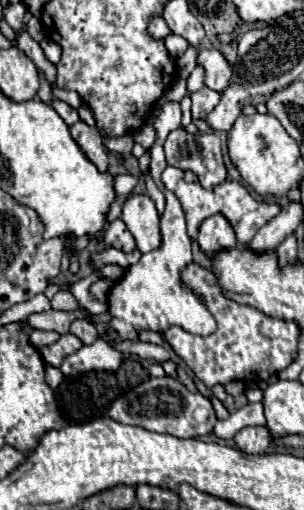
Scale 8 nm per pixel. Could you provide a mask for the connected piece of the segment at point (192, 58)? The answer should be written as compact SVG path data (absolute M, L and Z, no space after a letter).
M188 48L184 56L176 60L176 70L180 78L188 78L192 74L192 70L196 68L196 56L198 56L198 48Z

